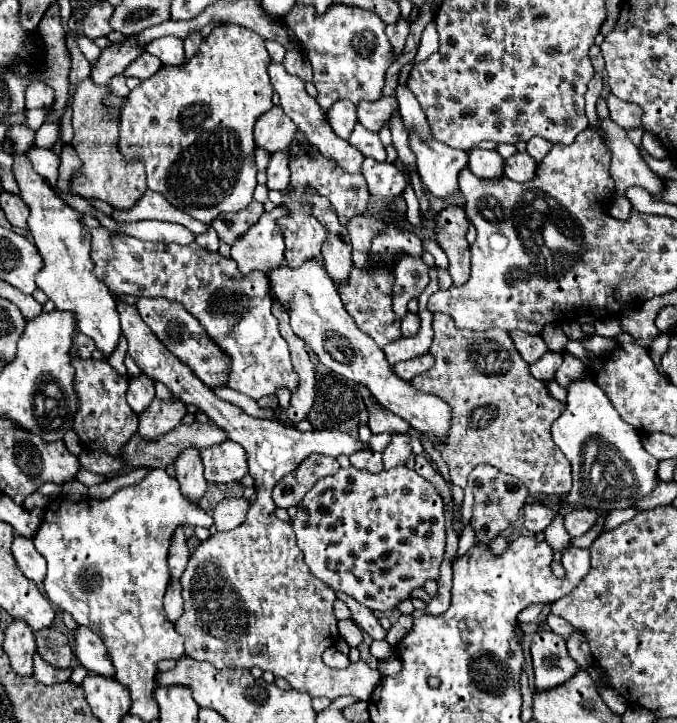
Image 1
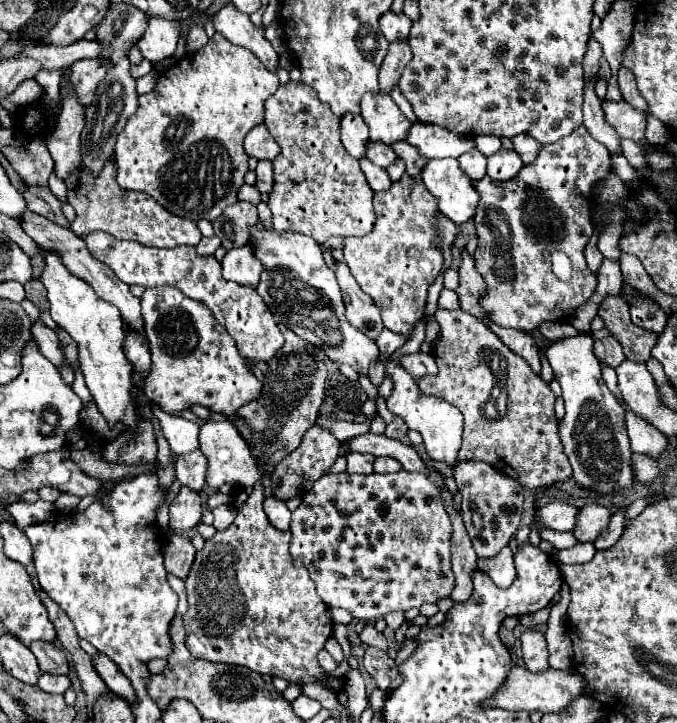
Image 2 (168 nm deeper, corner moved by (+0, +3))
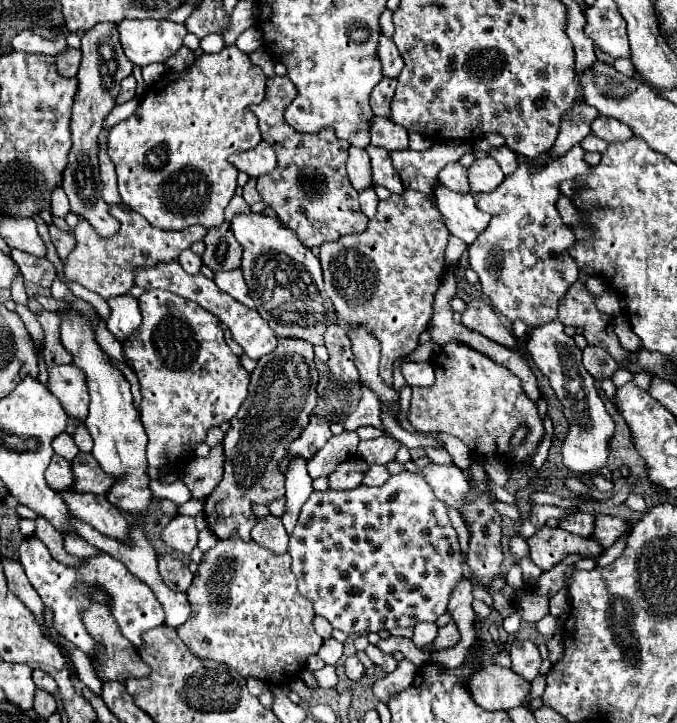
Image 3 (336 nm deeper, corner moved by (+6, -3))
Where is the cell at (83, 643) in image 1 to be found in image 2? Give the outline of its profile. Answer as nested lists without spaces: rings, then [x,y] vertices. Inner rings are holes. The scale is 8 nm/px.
[[[99,652],[99,654],[93,658],[93,666],[95,666],[97,674],[103,678],[103,682],[107,684],[107,688],[109,688],[113,694],[125,698],[127,702],[135,700],[135,692],[133,692],[131,682],[125,678],[125,674],[119,670],[119,666],[117,666],[109,656],[105,656],[103,652]]]

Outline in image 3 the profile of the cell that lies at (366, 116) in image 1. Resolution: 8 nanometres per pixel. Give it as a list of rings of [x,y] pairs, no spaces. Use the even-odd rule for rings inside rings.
[[[373,118],[371,120],[371,146],[379,146],[385,150],[407,150],[407,130],[399,128],[389,118]]]

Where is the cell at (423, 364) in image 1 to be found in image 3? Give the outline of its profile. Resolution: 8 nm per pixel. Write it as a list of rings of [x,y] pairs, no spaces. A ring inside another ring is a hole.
[[[403,362],[401,370],[403,370],[403,378],[409,386],[431,386],[435,382],[433,366],[429,362],[425,362],[425,364]]]

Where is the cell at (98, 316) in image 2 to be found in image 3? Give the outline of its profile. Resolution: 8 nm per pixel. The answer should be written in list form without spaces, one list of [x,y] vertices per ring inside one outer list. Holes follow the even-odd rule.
[[[71,304],[69,310],[63,312],[61,342],[73,354],[73,364],[87,374],[91,404],[89,404],[89,416],[85,418],[85,426],[95,442],[91,454],[99,462],[101,470],[115,478],[115,484],[107,490],[105,498],[121,512],[141,516],[147,512],[153,492],[149,490],[151,478],[147,476],[147,458],[145,458],[147,434],[143,424],[139,424],[139,412],[133,406],[133,396],[129,390],[131,386],[123,378],[123,374],[111,366],[109,356],[95,342],[93,326],[85,318],[81,318],[71,308]]]

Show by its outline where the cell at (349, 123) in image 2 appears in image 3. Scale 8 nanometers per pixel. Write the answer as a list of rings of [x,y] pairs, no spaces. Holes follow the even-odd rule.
[[[349,148],[349,160],[347,160],[347,174],[357,192],[367,190],[373,186],[371,178],[371,164],[369,164],[369,154],[363,148]]]

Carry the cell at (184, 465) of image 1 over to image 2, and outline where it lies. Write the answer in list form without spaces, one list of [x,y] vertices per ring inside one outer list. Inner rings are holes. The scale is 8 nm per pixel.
[[[181,486],[169,506],[169,530],[179,534],[201,522],[201,494],[189,486]]]

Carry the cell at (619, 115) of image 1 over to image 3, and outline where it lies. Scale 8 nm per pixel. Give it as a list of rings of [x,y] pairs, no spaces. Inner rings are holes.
[[[603,116],[595,118],[595,122],[591,124],[591,134],[595,134],[605,142],[623,142],[631,138],[631,130],[625,124],[619,124],[619,120],[611,120]]]

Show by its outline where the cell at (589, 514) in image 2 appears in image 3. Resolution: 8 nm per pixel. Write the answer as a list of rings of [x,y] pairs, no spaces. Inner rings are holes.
[[[597,516],[593,538],[599,540],[603,548],[613,546],[625,532],[631,530],[631,524],[619,516]]]

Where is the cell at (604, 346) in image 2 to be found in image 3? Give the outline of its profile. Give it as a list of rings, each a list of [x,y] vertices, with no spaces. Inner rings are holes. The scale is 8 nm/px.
[[[587,346],[583,350],[583,366],[597,382],[603,378],[611,378],[611,374],[619,368],[619,364],[599,346]]]

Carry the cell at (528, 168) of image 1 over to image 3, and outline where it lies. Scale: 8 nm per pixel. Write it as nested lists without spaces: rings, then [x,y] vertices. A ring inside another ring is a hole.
[[[487,156],[483,160],[475,160],[469,166],[467,176],[469,176],[469,192],[471,194],[491,192],[505,180],[501,168],[495,164],[495,160],[491,160],[491,156]]]

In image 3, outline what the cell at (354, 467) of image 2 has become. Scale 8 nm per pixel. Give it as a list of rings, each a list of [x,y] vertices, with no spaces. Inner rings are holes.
[[[353,456],[345,462],[341,462],[329,476],[329,488],[331,490],[353,490],[361,484],[365,472],[369,470],[369,464],[359,458],[359,456]]]

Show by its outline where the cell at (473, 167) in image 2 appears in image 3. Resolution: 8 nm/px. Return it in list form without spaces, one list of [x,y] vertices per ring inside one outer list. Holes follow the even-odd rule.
[[[459,162],[447,164],[447,168],[443,168],[439,172],[439,184],[443,184],[449,190],[455,190],[455,192],[469,192],[467,168],[463,168]]]

